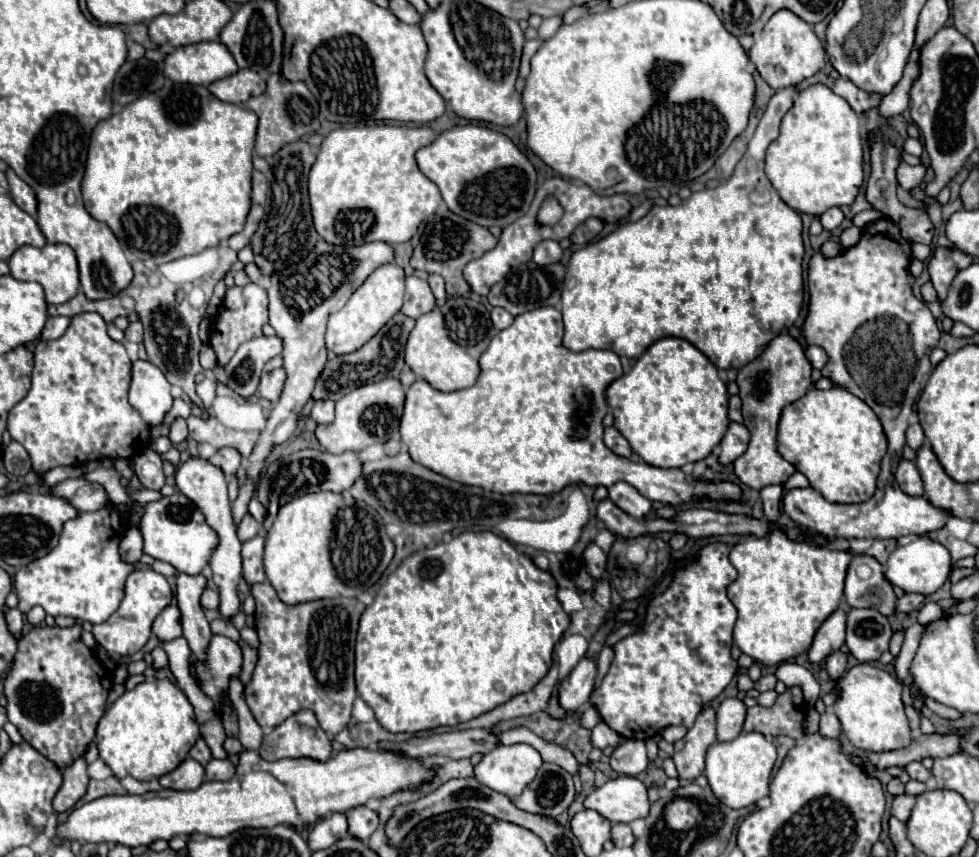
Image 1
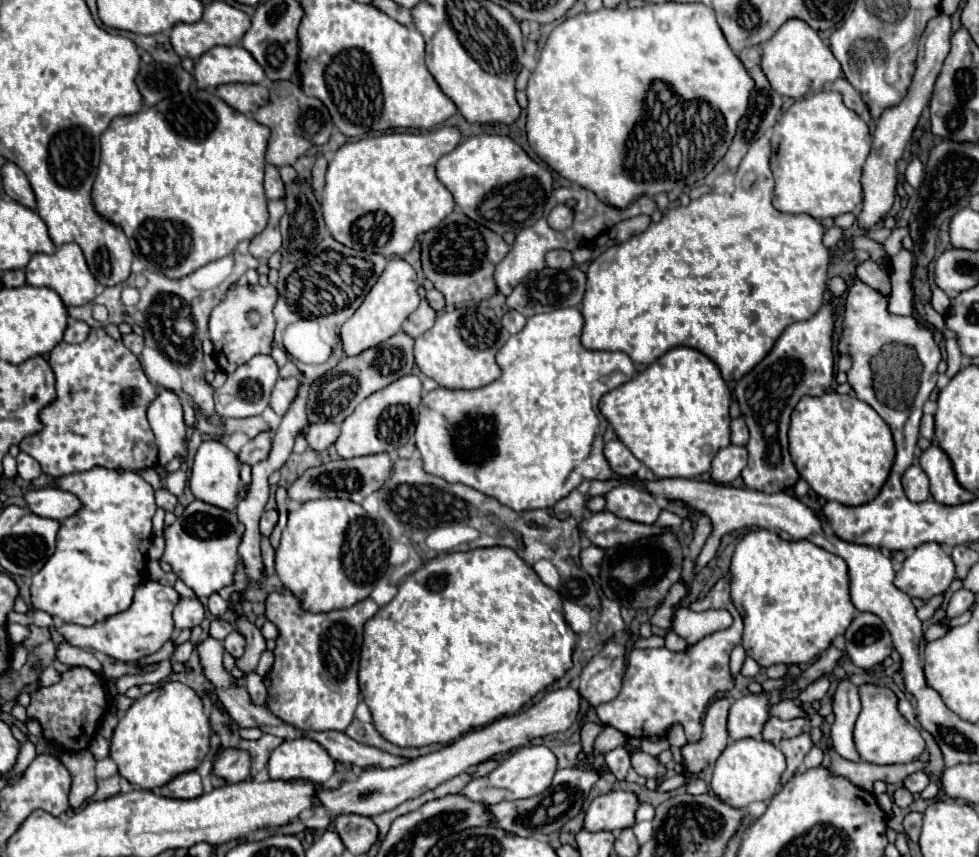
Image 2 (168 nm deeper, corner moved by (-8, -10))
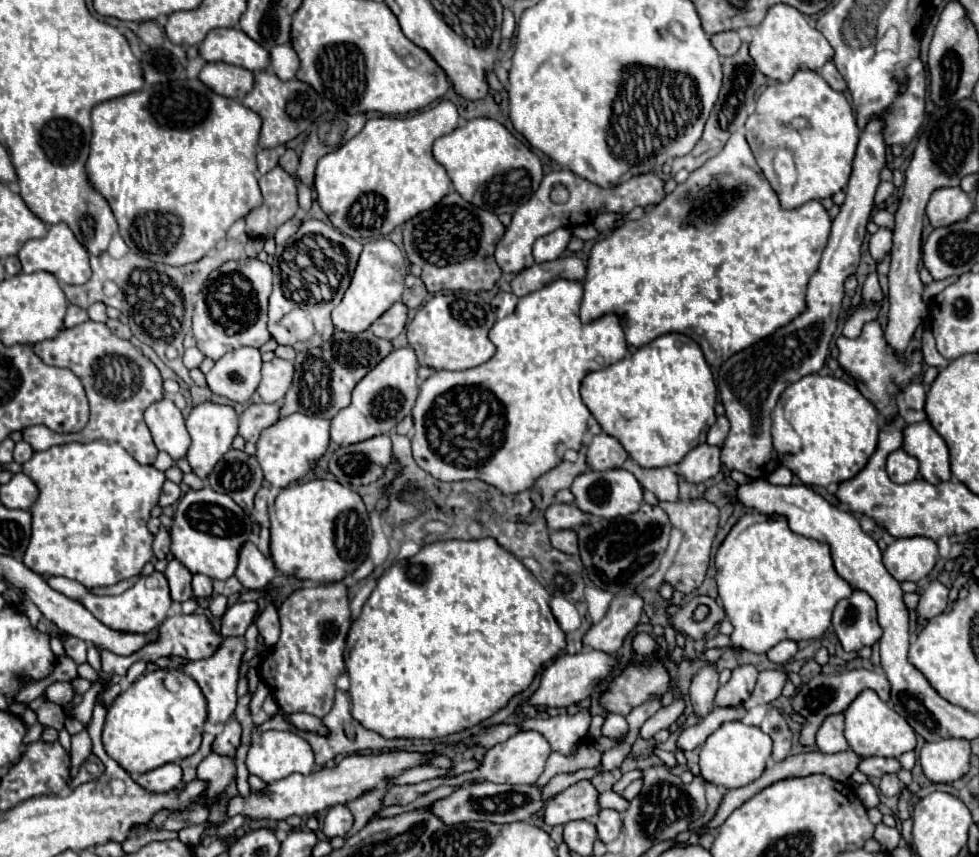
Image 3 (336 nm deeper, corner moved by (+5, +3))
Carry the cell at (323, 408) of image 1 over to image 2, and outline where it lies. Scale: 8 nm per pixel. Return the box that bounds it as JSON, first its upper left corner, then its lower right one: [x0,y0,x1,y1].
[306,423,340,451]

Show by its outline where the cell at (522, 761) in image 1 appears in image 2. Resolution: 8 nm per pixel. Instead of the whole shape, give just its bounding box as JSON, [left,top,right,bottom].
[460,745,556,803]

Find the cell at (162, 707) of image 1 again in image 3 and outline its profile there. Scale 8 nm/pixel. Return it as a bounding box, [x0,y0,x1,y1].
[103,670,207,774]

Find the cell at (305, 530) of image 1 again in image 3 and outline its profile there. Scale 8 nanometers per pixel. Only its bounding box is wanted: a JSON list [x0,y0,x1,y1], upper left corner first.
[271,480,371,582]

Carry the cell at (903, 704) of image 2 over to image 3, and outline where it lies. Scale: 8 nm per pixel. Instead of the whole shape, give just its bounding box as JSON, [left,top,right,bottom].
[793,670,891,744]

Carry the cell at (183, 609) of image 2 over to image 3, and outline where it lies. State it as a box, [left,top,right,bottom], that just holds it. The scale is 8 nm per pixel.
[165,560,193,602]

